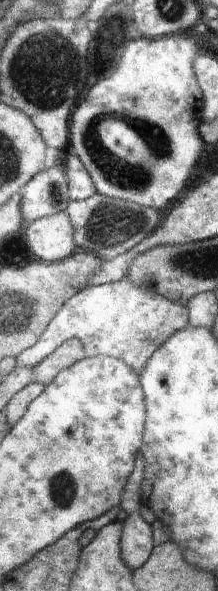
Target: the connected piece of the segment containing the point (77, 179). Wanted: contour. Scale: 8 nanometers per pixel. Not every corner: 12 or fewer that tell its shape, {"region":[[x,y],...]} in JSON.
{"region":[[77,155],[59,159],[66,171],[68,195],[86,199],[96,193]]}

